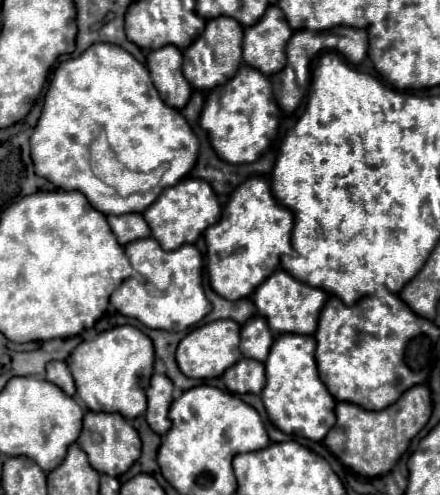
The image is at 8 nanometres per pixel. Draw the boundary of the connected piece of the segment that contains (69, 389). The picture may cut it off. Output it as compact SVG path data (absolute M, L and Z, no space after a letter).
M53 360L47 364L47 380L57 384L67 396L75 396L75 380L63 360Z

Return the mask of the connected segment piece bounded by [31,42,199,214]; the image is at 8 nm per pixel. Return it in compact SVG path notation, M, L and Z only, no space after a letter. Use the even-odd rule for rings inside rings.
M97 42L77 58L69 58L55 68L53 80L45 94L41 118L31 136L31 158L37 176L47 178L61 190L83 192L89 204L93 204L93 208L103 214L143 212L161 194L163 186L167 188L169 184L177 184L189 174L199 158L199 138L181 116L181 112L177 108L169 108L159 98L159 92L153 88L147 68L139 60L135 60L121 46ZM111 122L117 128L129 132L161 136L165 144L173 148L173 158L161 164L165 166L165 172L161 174L161 180L153 190L145 194L119 196L115 188L93 174L91 144L99 136L107 138L105 126L109 126Z

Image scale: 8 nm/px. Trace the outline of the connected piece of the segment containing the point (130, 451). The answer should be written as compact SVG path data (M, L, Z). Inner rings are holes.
M87 410L85 420L83 420L83 430L81 430L77 444L85 450L89 464L97 472L103 472L103 474L109 474L109 476L119 476L119 474L127 472L131 468L131 464L141 454L141 440L139 440L137 430L117 412Z

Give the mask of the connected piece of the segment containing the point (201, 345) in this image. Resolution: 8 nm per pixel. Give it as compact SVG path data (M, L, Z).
M215 320L191 330L177 346L177 364L189 378L217 378L227 368L241 360L239 352L239 324L233 320Z

